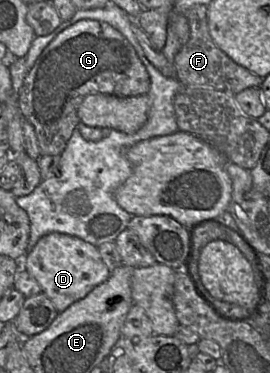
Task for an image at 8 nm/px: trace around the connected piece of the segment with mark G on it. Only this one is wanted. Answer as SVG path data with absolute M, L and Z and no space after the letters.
M83 19L60 32L43 50L18 93L22 116L35 129L42 155L61 155L80 119L78 106L89 94L117 97L147 94L150 76L130 42L106 22Z

